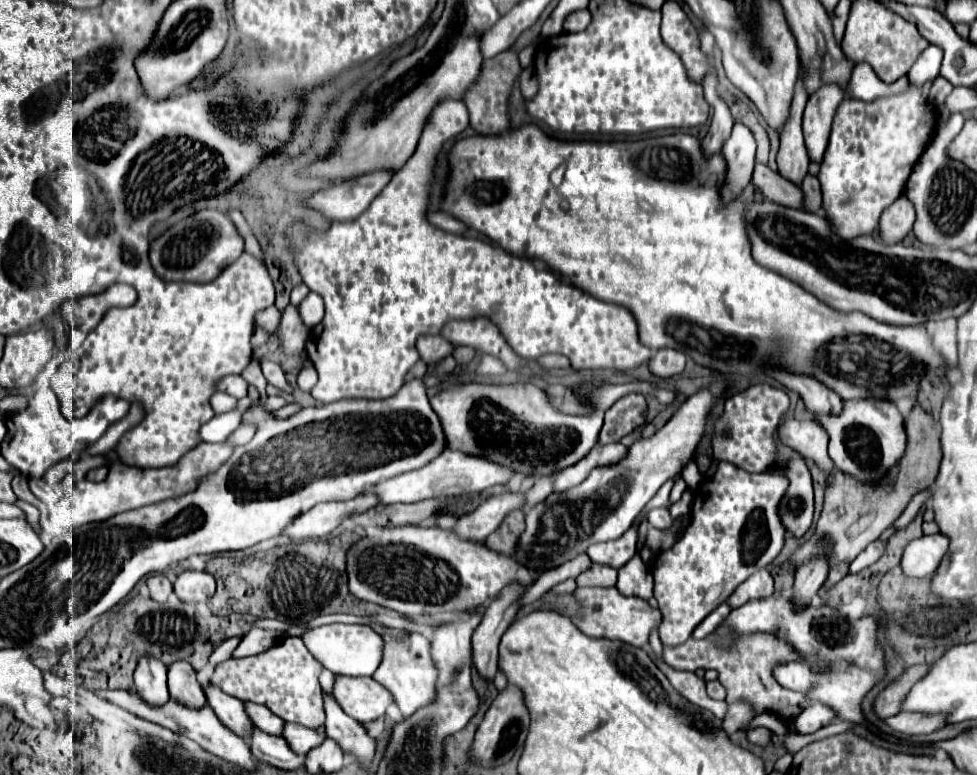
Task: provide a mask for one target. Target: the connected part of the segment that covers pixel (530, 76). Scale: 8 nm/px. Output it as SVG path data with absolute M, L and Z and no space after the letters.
M527 67L527 69L521 71L521 75L519 75L519 89L521 89L521 95L523 95L525 101L531 101L531 97L537 95L539 83L537 83L537 75L535 75L533 67Z

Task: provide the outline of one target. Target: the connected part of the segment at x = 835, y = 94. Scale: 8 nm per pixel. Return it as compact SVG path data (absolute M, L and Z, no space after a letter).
M835 83L823 85L807 101L803 113L803 135L809 159L815 163L821 163L823 159L823 153L829 143L831 123L841 101L843 101L843 91Z

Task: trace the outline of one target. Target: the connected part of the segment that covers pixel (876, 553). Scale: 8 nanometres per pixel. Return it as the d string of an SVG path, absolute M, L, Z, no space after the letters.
M881 539L869 543L869 545L867 545L867 547L853 559L849 571L851 571L851 573L857 573L857 571L861 571L861 569L873 565L873 563L883 555L885 547L887 547L887 541L881 541Z

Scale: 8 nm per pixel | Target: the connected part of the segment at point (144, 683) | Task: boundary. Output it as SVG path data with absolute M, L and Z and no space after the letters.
M143 655L135 669L135 689L151 705L163 705L169 699L167 667L163 661Z

